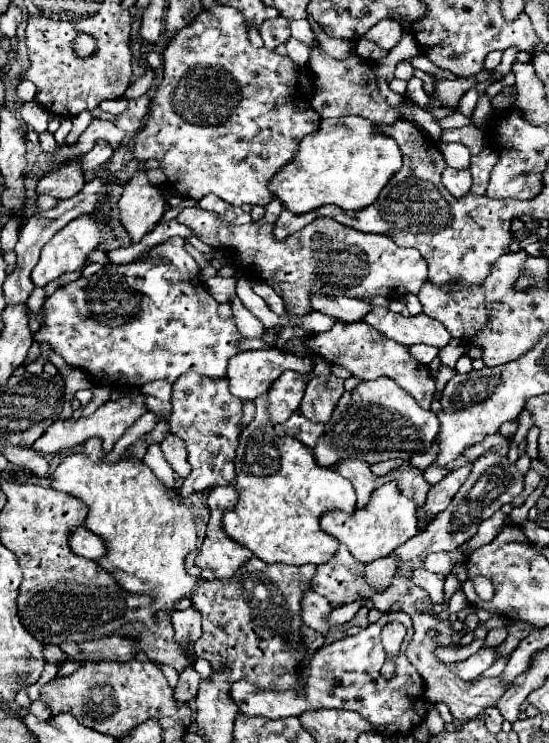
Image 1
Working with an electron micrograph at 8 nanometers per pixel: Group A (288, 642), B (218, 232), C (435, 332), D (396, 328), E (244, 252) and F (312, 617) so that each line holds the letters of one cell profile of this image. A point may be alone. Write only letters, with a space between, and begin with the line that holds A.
A
B E
C D
F

